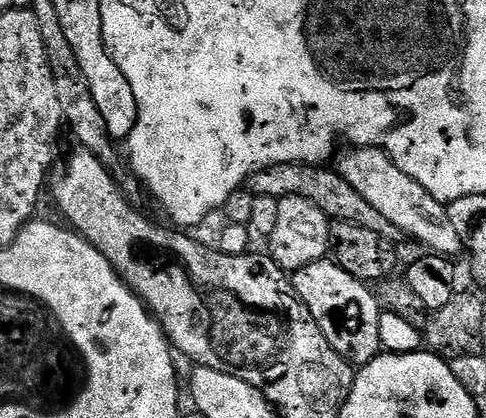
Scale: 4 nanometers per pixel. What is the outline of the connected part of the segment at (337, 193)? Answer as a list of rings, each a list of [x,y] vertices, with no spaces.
[[[316,163],[271,165],[249,178],[247,189],[255,196],[275,197],[280,200],[283,197],[303,197],[307,201],[319,205],[321,212],[330,221],[354,223],[363,229],[371,229],[371,233],[379,233],[383,238],[390,241],[397,241],[397,239],[402,238],[401,231],[395,229],[395,225],[391,225],[391,221],[387,221],[387,217],[383,217],[383,213],[379,213],[379,209],[374,209],[364,197],[359,197],[359,193],[355,193],[355,189],[351,189],[351,185],[347,185],[343,176],[329,165],[318,165]]]

